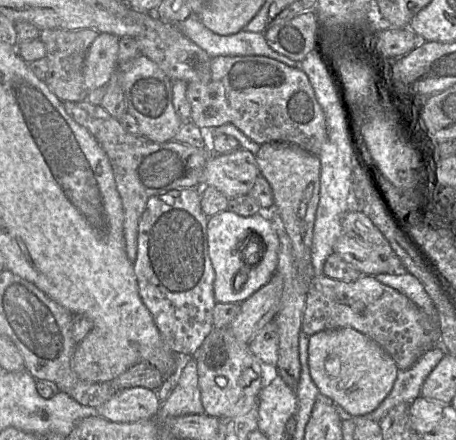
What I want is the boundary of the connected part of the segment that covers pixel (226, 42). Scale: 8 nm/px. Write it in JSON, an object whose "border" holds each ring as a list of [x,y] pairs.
{"border":[[[197,16],[173,23],[181,33],[203,49],[211,58],[217,56],[266,56],[301,70],[296,62],[272,50],[263,33],[241,30],[232,35],[219,35],[207,29]]]}

